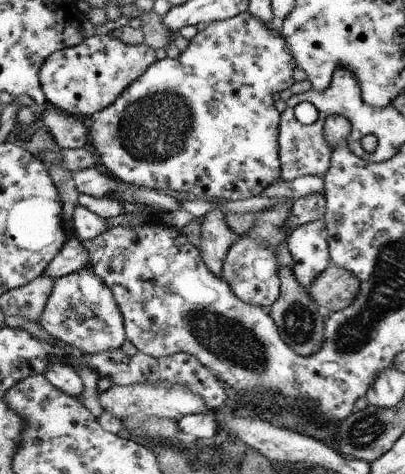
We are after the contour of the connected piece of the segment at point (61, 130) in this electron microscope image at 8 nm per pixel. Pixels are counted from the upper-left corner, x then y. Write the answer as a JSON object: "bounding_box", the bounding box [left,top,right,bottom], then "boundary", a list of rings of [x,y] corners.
{"bounding_box":[42,105,89,149],"boundary":[[[45,105],[42,110],[44,128],[57,146],[64,149],[89,147],[89,131],[83,125],[82,118],[71,116],[51,105]]]}

